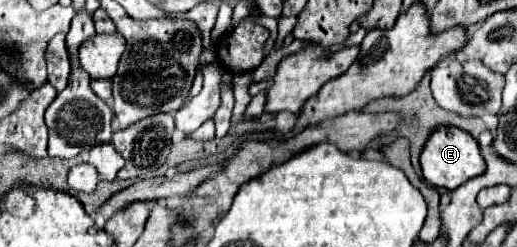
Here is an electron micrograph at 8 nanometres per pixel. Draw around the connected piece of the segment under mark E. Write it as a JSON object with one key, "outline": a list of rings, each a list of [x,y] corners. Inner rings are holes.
{"outline":[[[437,127],[423,147],[421,169],[423,169],[423,177],[429,185],[455,191],[465,181],[479,177],[485,169],[485,161],[479,153],[477,141],[469,133],[465,133],[457,127]]]}

